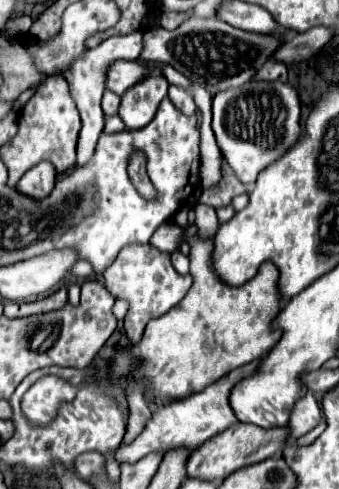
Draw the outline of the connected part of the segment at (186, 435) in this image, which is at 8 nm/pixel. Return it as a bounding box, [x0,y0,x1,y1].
[114,360,260,464]

